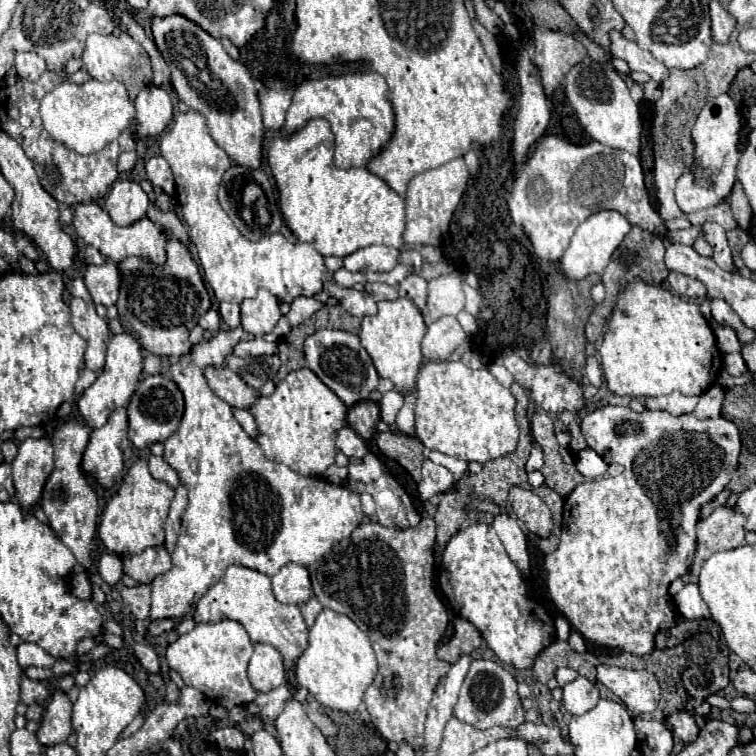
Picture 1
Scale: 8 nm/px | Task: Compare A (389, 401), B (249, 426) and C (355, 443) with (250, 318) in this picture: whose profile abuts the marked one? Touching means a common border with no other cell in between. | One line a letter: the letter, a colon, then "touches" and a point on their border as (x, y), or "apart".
A: apart
B: apart
C: apart

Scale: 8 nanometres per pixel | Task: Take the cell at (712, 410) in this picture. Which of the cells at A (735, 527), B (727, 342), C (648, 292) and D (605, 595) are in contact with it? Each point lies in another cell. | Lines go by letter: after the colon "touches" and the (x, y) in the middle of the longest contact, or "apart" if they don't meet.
A: apart
B: apart
C: touches (707, 389)
D: touches (704, 419)

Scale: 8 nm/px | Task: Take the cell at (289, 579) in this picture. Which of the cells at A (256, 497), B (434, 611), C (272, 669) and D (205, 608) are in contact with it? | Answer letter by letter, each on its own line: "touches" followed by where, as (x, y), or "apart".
A: touches (290, 562)
B: touches (310, 581)
C: apart
D: touches (276, 598)

